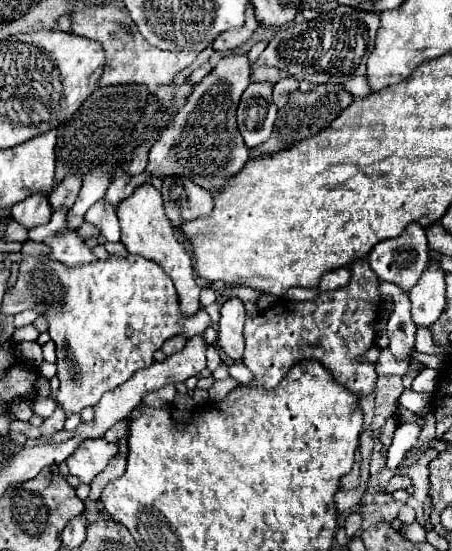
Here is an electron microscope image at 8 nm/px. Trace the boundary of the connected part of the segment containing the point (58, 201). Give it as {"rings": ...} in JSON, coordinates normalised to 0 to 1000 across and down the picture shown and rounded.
{"rings":[[[150,318],[133,336],[124,336],[115,343],[115,350],[106,354],[115,383],[124,383],[133,376],[159,376],[168,358],[173,358],[177,339],[181,339],[181,321],[177,318]]]}

